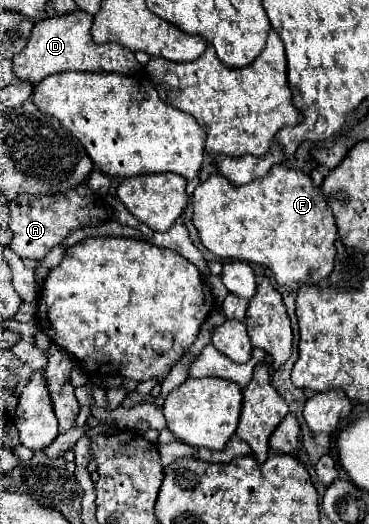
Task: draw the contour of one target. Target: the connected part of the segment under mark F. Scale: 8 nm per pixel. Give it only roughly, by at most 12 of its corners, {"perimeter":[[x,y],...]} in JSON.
{"perimeter":[[212,174],[192,224],[280,286],[334,270],[336,222],[310,176]]}

